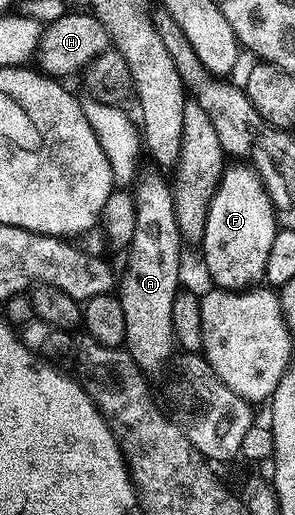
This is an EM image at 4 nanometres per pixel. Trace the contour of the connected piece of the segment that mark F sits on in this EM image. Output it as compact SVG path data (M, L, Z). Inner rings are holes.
M236 166L240 168L225 167L224 177L220 180L220 186L216 196L211 202L206 230L202 241L202 259L209 268L213 285L225 290L248 290L259 285L264 280L266 270L266 258L270 255L270 246L274 242L274 234L278 230L276 211L272 209L272 203L264 184L255 168L251 166Z

